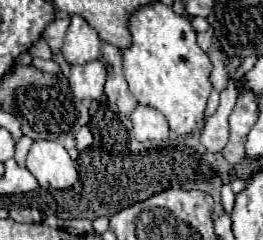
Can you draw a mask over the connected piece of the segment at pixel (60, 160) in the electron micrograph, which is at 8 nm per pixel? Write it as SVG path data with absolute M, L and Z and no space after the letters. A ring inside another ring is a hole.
M35 140L27 154L27 170L43 188L67 190L77 182L75 162L61 142Z

